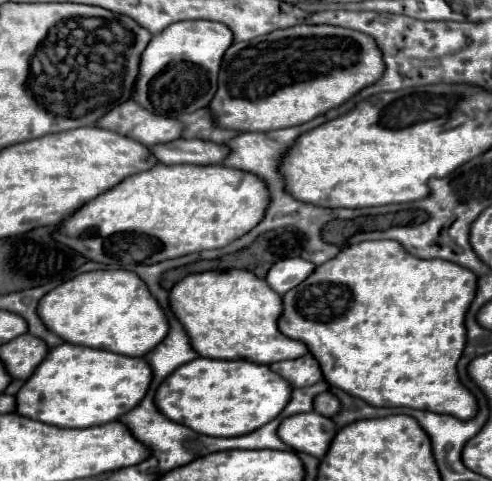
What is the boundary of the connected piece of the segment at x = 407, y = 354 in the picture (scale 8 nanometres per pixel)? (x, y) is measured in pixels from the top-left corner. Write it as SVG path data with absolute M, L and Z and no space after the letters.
M362 241L356 245L348 245L346 249L342 249L334 259L318 265L312 275L308 279L304 279L300 285L296 285L294 289L290 289L288 293L282 295L282 315L278 319L278 329L282 335L302 341L308 351L314 355L314 359L320 365L320 371L324 375L324 381L328 381L330 387L342 389L352 397L358 397L362 401L366 401L368 405L374 407L412 407L412 409L428 409L434 413L448 413L452 417L460 417L460 419L468 419L476 415L476 399L472 397L472 393L458 381L458 373L456 373L456 363L462 355L464 349L464 341L466 341L466 329L464 329L464 315L474 299L476 293L476 275L456 263L444 261L444 259L418 259L412 257L408 253L404 253L404 249L400 247L400 243L396 241Z

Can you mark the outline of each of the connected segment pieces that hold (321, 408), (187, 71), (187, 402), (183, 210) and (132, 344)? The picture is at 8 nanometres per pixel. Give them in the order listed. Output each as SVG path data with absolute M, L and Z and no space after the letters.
M324 391L314 397L314 411L316 413L320 413L324 417L332 417L338 413L338 409L340 409L340 401L330 391Z
M180 21L154 35L140 57L132 101L156 115L182 115L204 109L216 93L224 51L232 45L232 31L216 21Z
M196 357L168 375L156 389L154 399L162 415L200 435L238 437L272 421L288 403L290 391L292 387L288 387L288 381L284 381L268 365L244 359L222 361Z
M156 165L126 177L70 213L54 239L96 263L154 265L232 243L260 223L266 205L264 181L256 175L224 165Z
M124 269L82 273L64 281L38 303L42 323L66 343L96 347L126 357L144 357L168 333L168 321L144 281Z

